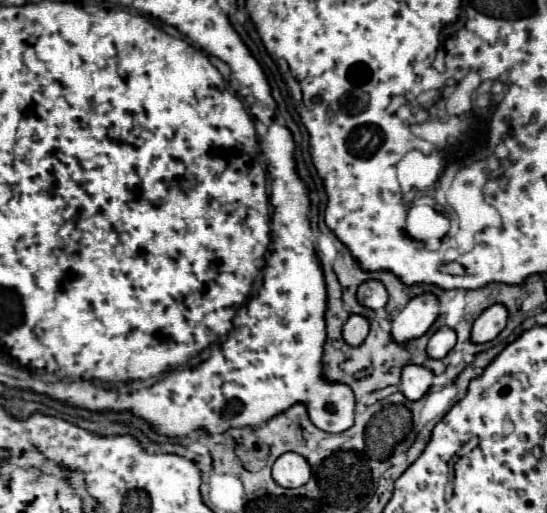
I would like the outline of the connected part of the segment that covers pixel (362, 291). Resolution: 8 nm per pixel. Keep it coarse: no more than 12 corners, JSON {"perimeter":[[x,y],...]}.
{"perimeter":[[365,281],[357,299],[369,309],[383,309],[387,289],[381,281]]}

